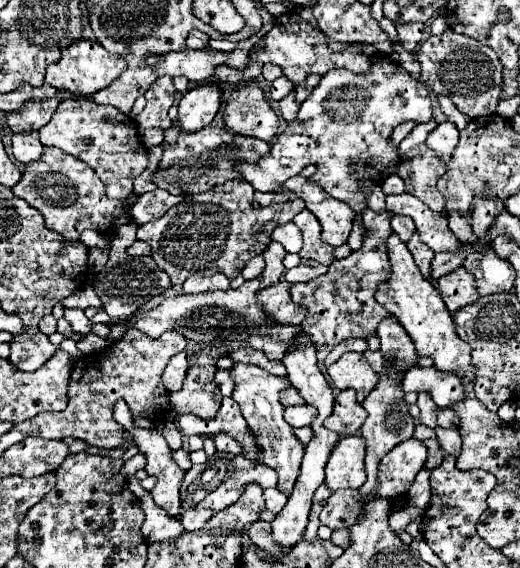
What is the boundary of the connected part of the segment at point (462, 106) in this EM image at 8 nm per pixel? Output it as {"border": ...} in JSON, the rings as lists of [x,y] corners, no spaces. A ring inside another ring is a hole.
{"border":[[[446,29],[442,35],[430,35],[416,57],[422,65],[420,81],[434,95],[450,97],[452,103],[458,107],[458,111],[462,111],[472,119],[496,113],[496,103],[500,101],[502,91],[502,63],[488,45],[472,37],[460,35],[452,29]],[[486,71],[488,77],[482,77],[486,75]]]}

